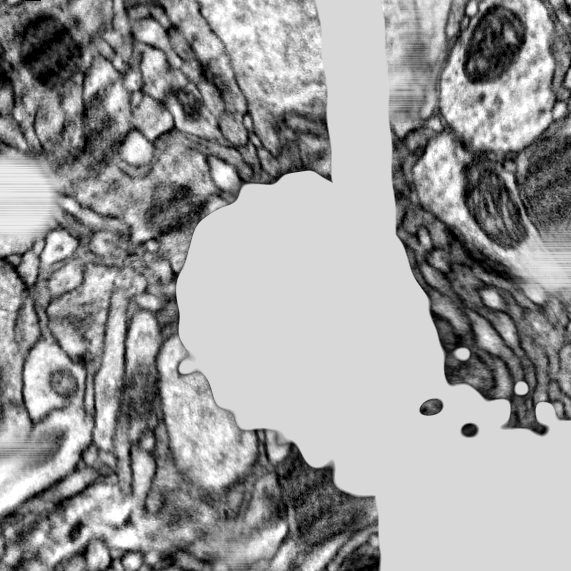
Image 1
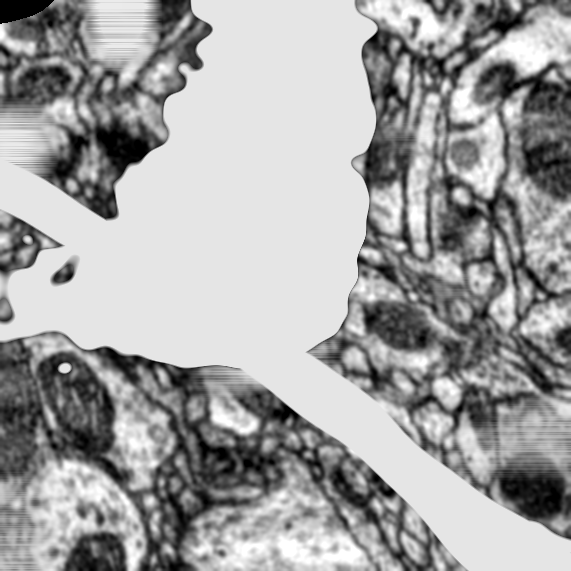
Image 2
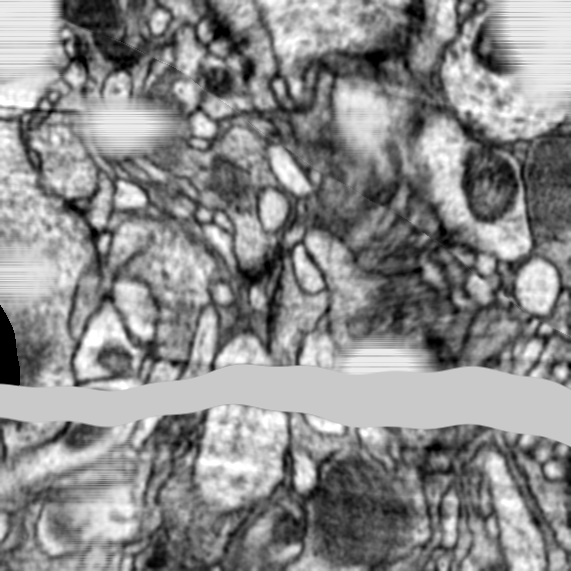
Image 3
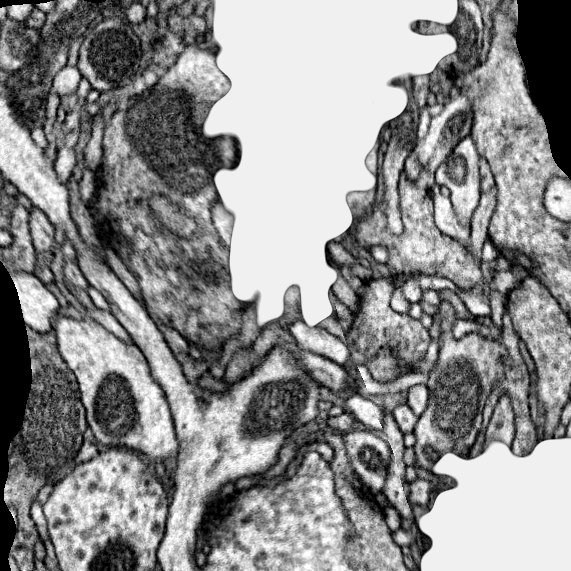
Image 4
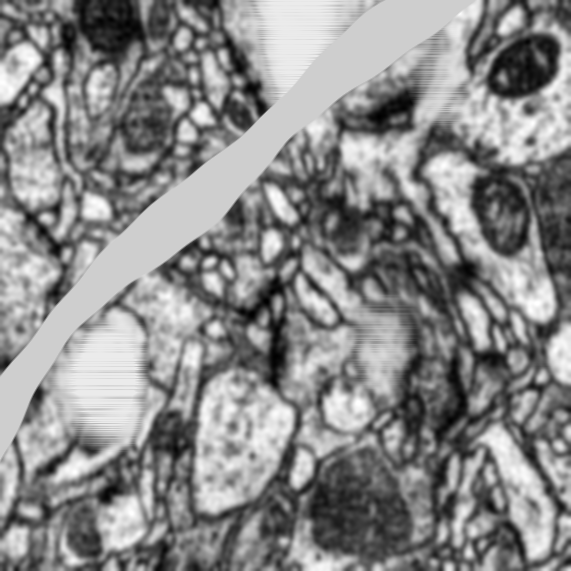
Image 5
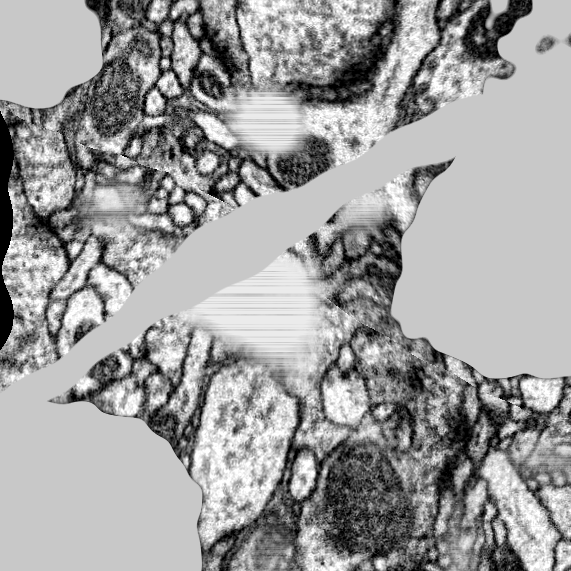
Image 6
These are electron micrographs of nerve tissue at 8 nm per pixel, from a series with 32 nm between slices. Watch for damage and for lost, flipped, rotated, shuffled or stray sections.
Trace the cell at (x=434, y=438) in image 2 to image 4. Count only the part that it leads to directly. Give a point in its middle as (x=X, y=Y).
(x=404, y=417)

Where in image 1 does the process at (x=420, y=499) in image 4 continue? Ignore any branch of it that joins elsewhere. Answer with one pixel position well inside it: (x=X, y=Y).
(x=121, y=45)

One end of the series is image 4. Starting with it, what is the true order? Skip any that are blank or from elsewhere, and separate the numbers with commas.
4, 6, 5, 3, 1, 2

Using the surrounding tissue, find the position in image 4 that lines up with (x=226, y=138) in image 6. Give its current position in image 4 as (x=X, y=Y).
(x=357, y=405)

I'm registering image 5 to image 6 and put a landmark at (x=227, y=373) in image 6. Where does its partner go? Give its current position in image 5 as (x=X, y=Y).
(x=218, y=381)

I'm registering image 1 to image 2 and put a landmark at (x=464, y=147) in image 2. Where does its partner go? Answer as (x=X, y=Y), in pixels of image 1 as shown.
(x=65, y=391)

